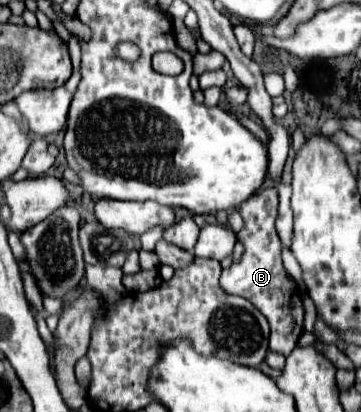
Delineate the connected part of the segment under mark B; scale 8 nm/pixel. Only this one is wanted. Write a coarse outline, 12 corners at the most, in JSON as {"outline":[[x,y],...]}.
{"outline":[[277,188],[239,206],[245,252],[221,288],[271,324],[269,350],[287,356],[303,304],[281,262]]}

